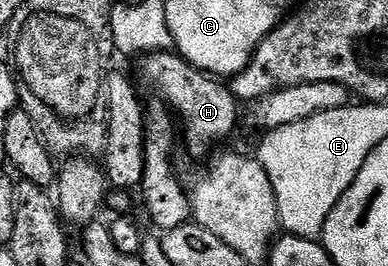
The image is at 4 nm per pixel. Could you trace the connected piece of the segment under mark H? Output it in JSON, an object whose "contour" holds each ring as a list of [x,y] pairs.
{"contour":[[[173,51],[150,52],[143,57],[144,76],[160,91],[160,96],[180,115],[184,140],[192,148],[208,148],[224,140],[240,120],[240,108],[231,87],[223,79],[201,72]]]}

